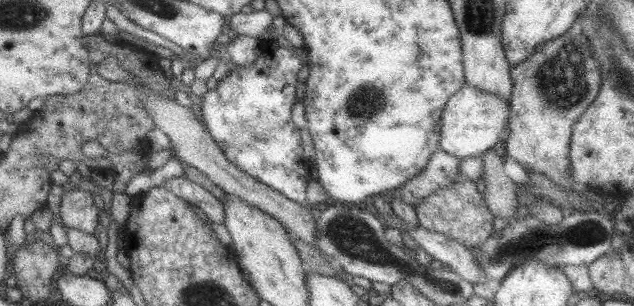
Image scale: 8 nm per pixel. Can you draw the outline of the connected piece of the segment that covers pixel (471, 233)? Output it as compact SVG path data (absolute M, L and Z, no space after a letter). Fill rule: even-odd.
M461 178L449 187L435 190L413 207L416 213L417 226L445 235L472 250L477 243L485 241L493 232L491 223L494 217L487 210L482 194L476 189L474 182Z

